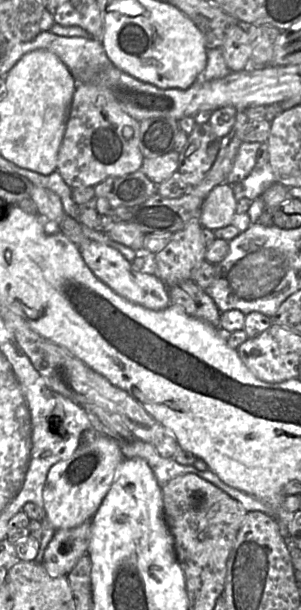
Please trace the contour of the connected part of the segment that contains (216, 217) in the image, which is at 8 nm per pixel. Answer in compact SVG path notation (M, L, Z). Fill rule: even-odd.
M222 183L215 186L204 199L199 216L201 225L211 230L231 225L237 202L231 185Z

